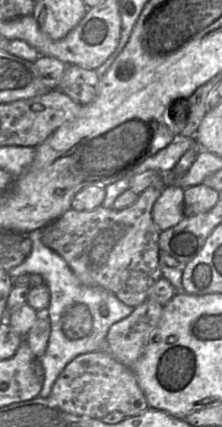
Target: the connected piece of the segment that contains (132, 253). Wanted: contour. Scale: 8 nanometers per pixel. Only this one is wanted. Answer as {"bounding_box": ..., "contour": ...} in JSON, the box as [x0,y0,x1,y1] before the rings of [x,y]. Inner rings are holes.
{"bounding_box":[41,175,165,308],"contour":[[[164,175],[159,176],[134,204],[122,210],[102,205],[91,211],[70,208],[41,229],[41,240],[67,262],[82,284],[104,288],[127,306],[136,308],[161,278],[160,231],[152,220],[152,208],[165,187]]]}

